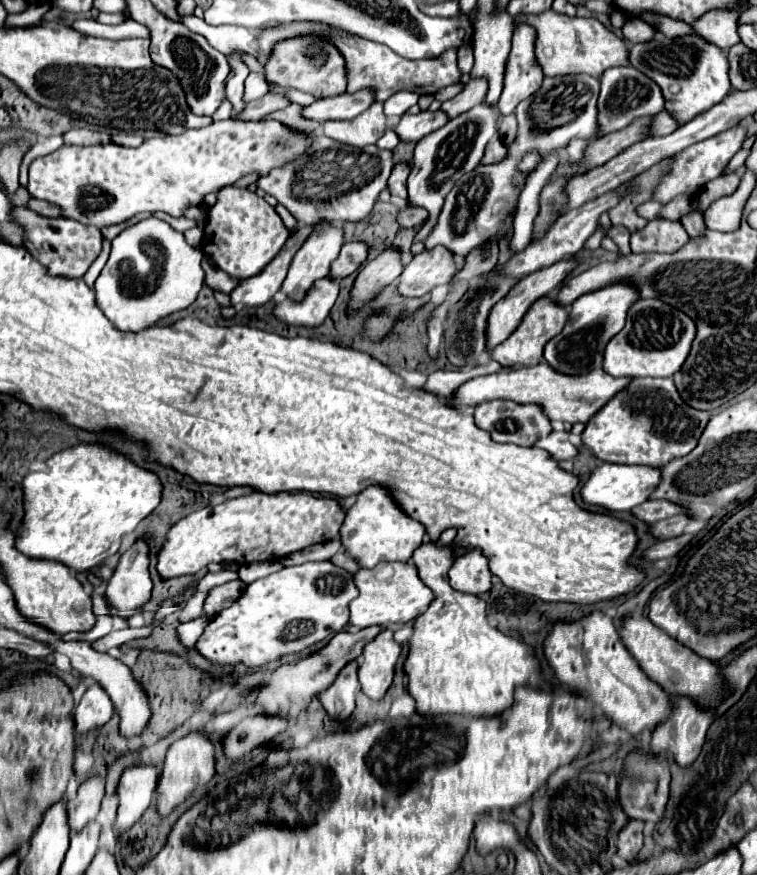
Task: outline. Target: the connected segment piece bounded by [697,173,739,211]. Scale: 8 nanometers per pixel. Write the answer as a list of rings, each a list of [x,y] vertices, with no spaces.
[[[731,173],[731,175],[725,175],[725,177],[717,177],[713,181],[709,181],[701,195],[699,195],[699,211],[705,211],[713,201],[721,199],[721,197],[727,197],[731,193],[735,193],[739,185],[739,173]]]

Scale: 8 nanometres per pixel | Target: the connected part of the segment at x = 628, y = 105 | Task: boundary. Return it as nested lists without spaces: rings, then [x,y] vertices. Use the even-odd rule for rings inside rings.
[[[629,65],[611,67],[601,75],[601,95],[599,95],[597,109],[599,109],[597,115],[599,135],[609,135],[613,131],[625,129],[637,117],[661,113],[663,111],[661,89],[657,87],[657,83],[653,83],[649,77],[641,75],[641,71],[635,71]]]

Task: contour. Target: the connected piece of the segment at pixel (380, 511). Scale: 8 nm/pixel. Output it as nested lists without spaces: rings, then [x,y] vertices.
[[[367,487],[357,495],[355,505],[347,511],[341,525],[341,545],[359,567],[371,569],[381,561],[409,561],[413,551],[423,543],[425,527],[419,521],[409,519],[383,487]]]

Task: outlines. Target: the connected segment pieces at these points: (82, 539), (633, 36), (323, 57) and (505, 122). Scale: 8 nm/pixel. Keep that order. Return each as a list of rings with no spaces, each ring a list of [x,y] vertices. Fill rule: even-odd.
[[[79,443],[67,451],[53,455],[43,471],[29,473],[23,479],[23,519],[17,531],[15,549],[31,559],[59,561],[75,573],[91,571],[101,565],[109,555],[117,553],[125,535],[133,533],[141,519],[145,519],[161,501],[161,481],[123,455],[99,443]]]
[[[629,19],[629,21],[625,21],[621,31],[623,31],[623,37],[629,43],[643,43],[643,41],[653,39],[653,35],[655,35],[653,27],[647,25],[643,19]]]
[[[297,35],[273,45],[265,61],[265,79],[267,83],[299,89],[315,97],[333,97],[341,95],[347,89],[347,65],[341,51],[321,35]]]
[[[514,114],[503,117],[499,124],[499,135],[508,148],[517,135],[517,120]]]

